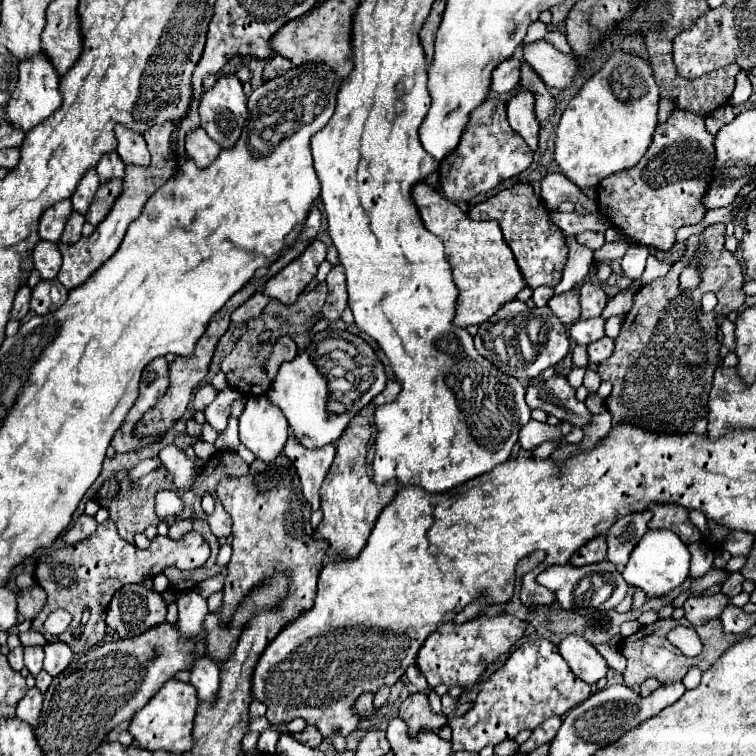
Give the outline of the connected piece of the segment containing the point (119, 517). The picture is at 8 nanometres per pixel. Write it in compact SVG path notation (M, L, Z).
M158 468L158 470L154 470L152 474L148 474L148 476L140 478L140 480L130 480L130 478L128 478L128 472L122 470L122 472L118 472L114 478L108 478L108 480L102 484L102 488L96 492L96 496L94 496L94 500L96 500L102 508L106 508L106 510L110 512L110 520L116 524L120 536L122 536L126 542L130 542L130 544L134 544L134 534L144 532L150 524L158 526L158 522L160 522L160 520L156 520L156 514L154 514L152 494L156 492L156 488L160 488L160 486L164 484L164 478L156 478L156 474L164 474L164 470Z

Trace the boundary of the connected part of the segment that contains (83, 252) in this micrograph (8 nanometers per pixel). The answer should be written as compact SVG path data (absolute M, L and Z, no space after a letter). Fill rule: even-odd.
M160 124L156 128L150 128L146 134L144 134L144 140L148 144L148 150L150 150L150 156L152 156L152 162L148 168L136 168L136 166L126 166L126 176L124 176L124 190L122 190L122 196L116 200L116 204L112 206L110 214L106 216L106 220L94 230L92 236L78 240L74 246L64 246L64 244L58 244L60 246L60 252L62 252L62 258L64 258L64 264L62 264L62 270L58 274L58 280L60 284L66 288L66 290L72 290L76 286L80 286L82 282L86 282L120 246L128 226L132 220L136 220L142 212L142 206L146 204L146 200L160 188L168 182L170 176L174 176L176 172L176 152L172 150L170 146L170 134L174 130L174 124Z

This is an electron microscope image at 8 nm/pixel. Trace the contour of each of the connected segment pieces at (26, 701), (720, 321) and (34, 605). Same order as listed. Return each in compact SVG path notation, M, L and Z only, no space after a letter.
M30 688L26 696L20 700L16 716L28 722L32 728L36 728L40 724L40 712L42 712L42 694L38 688Z
M716 316L716 324L724 334L724 346L732 350L734 348L734 324L726 316Z
M36 586L36 592L32 596L28 596L28 590L20 590L20 608L18 612L28 618L28 620L34 620L36 614L46 606L46 592Z

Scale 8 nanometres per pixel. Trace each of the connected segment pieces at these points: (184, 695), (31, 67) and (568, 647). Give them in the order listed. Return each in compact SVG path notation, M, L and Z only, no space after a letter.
M172 678L152 696L152 700L148 700L144 708L136 710L136 714L130 720L130 734L146 750L162 748L174 754L182 754L194 746L192 728L194 728L196 706L198 706L196 688L192 688L190 682L180 682Z
M42 52L36 54L32 60L20 62L18 84L16 84L8 104L6 104L6 114L4 114L6 122L18 130L28 132L34 126L38 126L42 120L52 116L52 112L56 112L56 108L60 108L60 104L62 104L58 82L60 82L60 78L58 78L52 62L46 60L46 56Z
M566 636L564 642L560 642L560 654L564 656L572 672L586 684L596 684L608 674L606 660L582 636Z

